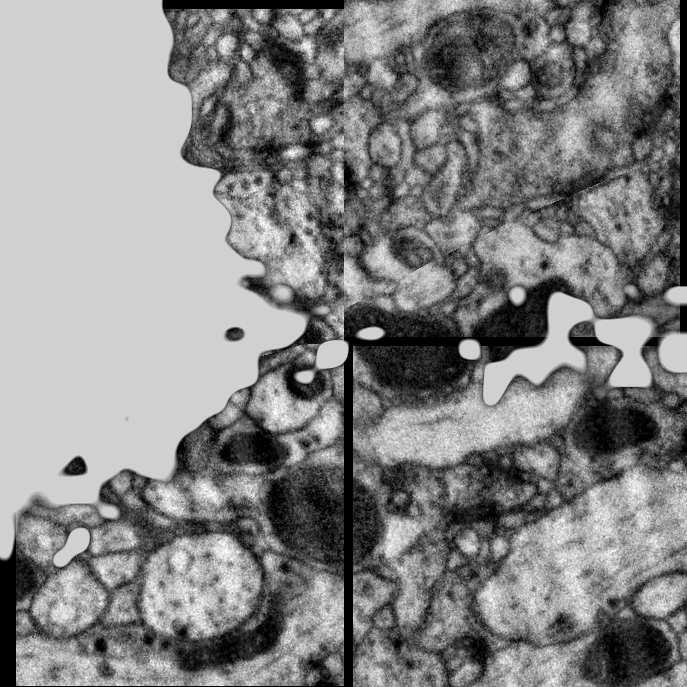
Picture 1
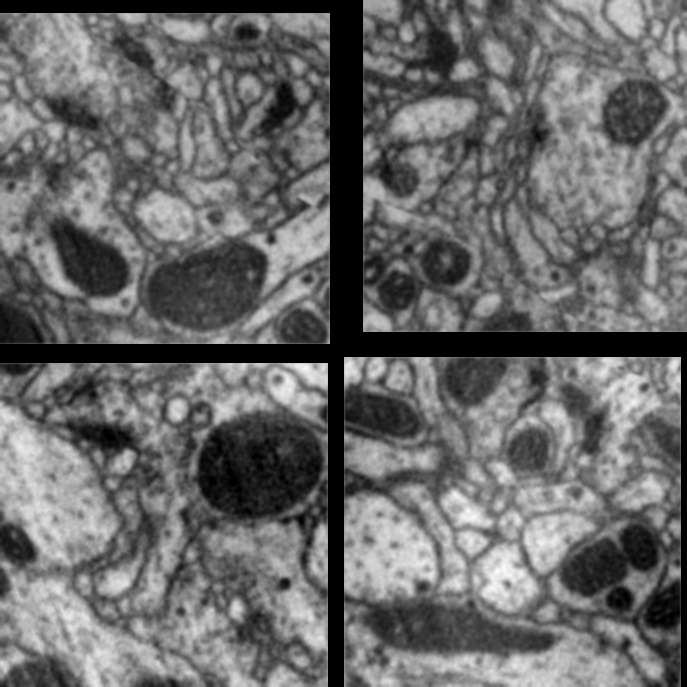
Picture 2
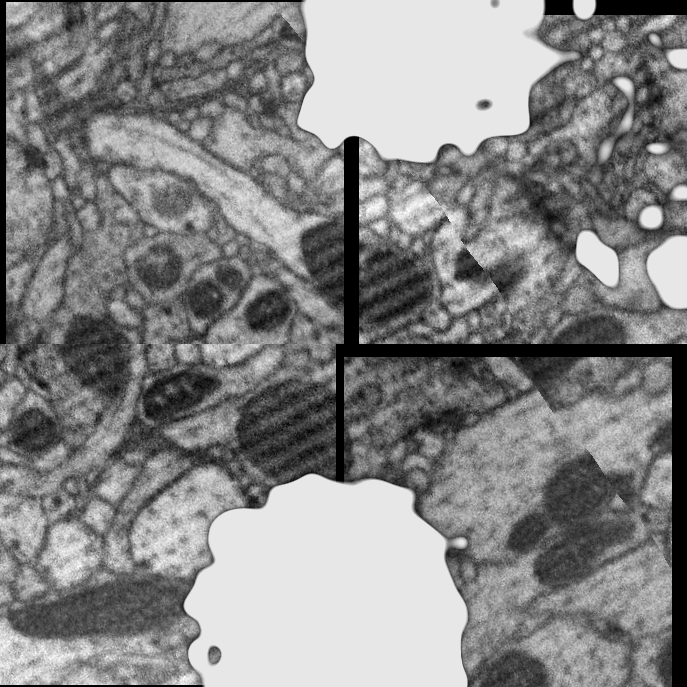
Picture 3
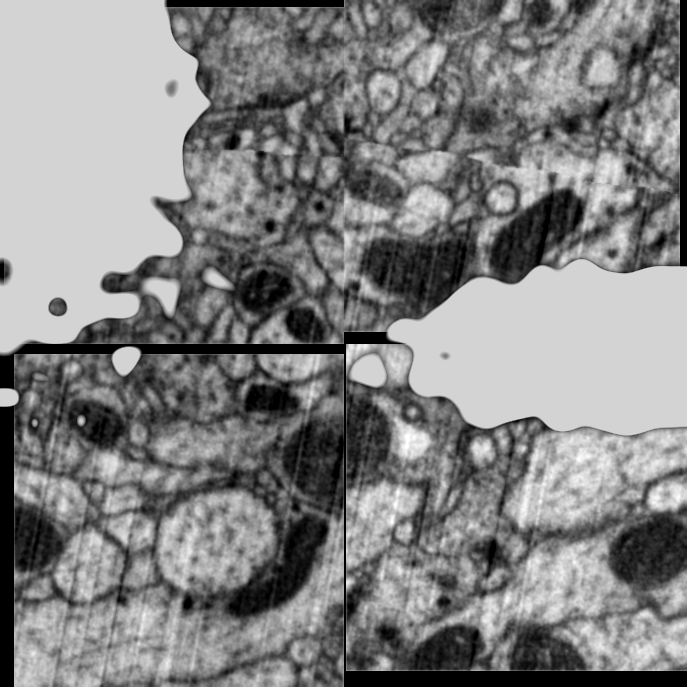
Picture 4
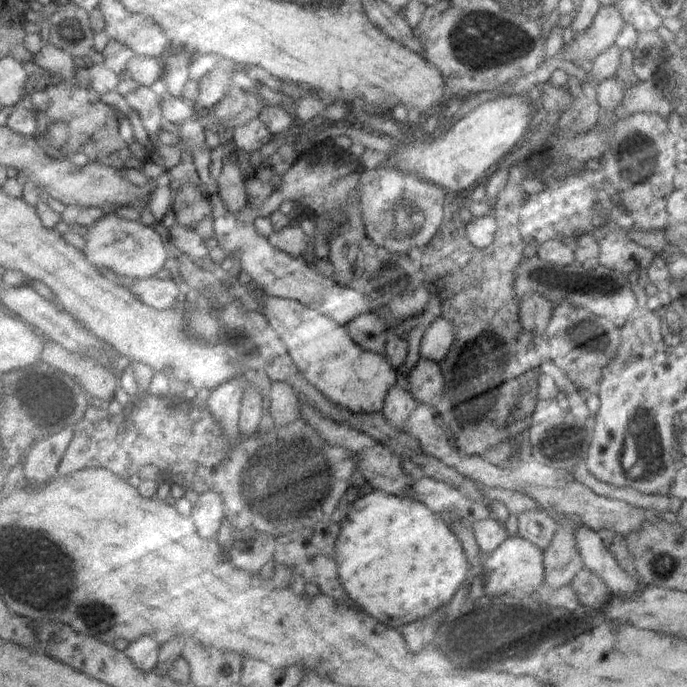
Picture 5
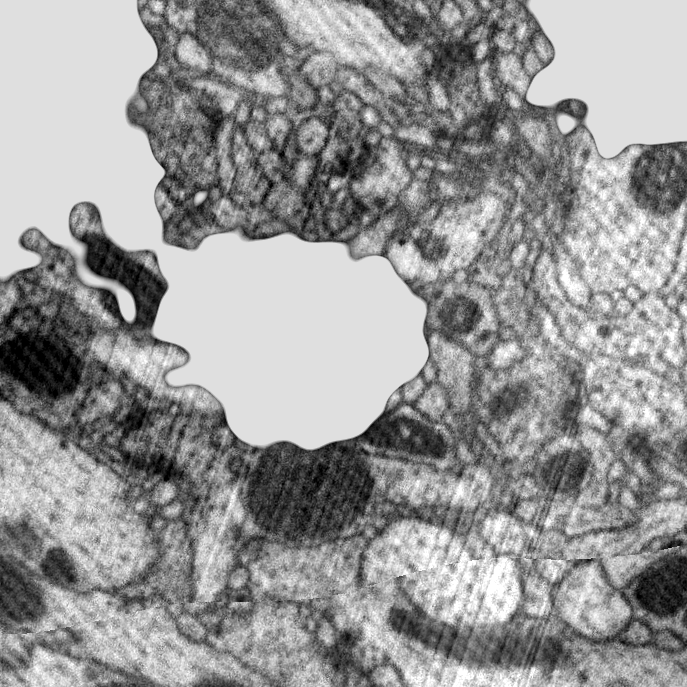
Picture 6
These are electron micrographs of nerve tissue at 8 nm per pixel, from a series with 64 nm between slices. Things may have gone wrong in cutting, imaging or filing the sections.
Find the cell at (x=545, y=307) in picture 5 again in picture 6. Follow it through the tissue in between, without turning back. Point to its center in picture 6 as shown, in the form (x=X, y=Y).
(x=651, y=336)

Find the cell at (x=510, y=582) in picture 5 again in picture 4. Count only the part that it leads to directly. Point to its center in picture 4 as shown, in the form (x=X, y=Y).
(x=89, y=564)

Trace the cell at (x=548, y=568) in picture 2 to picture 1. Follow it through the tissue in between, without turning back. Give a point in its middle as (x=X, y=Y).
(x=48, y=546)

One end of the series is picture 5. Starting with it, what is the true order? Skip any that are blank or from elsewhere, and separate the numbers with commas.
5, 3, 2, 6, 1, 4

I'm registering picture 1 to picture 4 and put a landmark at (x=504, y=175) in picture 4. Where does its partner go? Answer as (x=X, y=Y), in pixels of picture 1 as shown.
(x=499, y=257)

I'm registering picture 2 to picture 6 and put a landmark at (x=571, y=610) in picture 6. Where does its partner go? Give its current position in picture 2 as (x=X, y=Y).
(x=493, y=588)

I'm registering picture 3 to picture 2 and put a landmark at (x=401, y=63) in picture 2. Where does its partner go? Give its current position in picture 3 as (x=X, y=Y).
(x=172, y=86)

